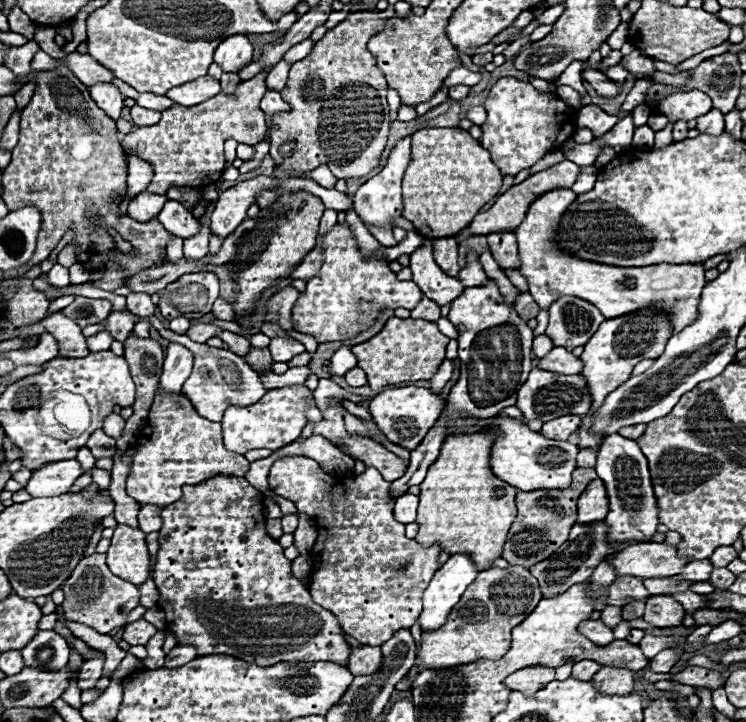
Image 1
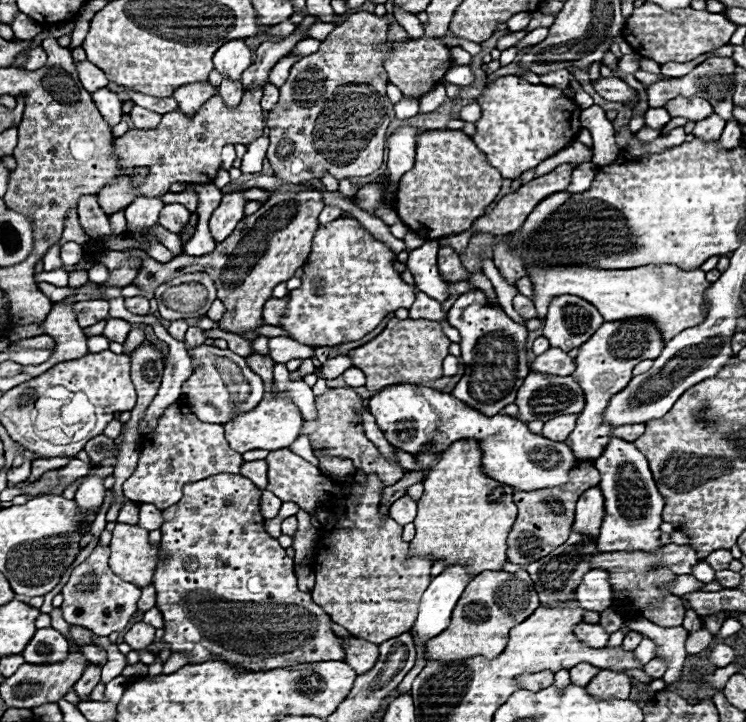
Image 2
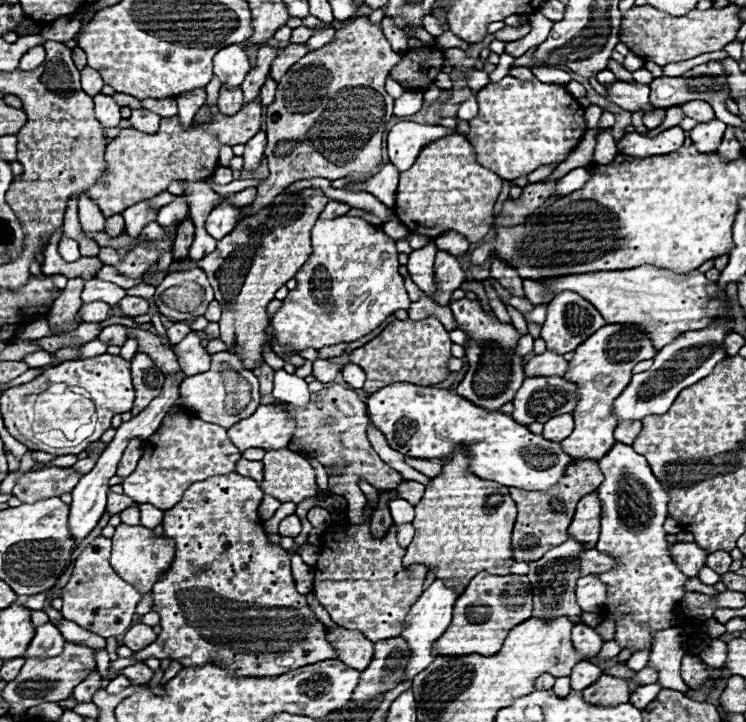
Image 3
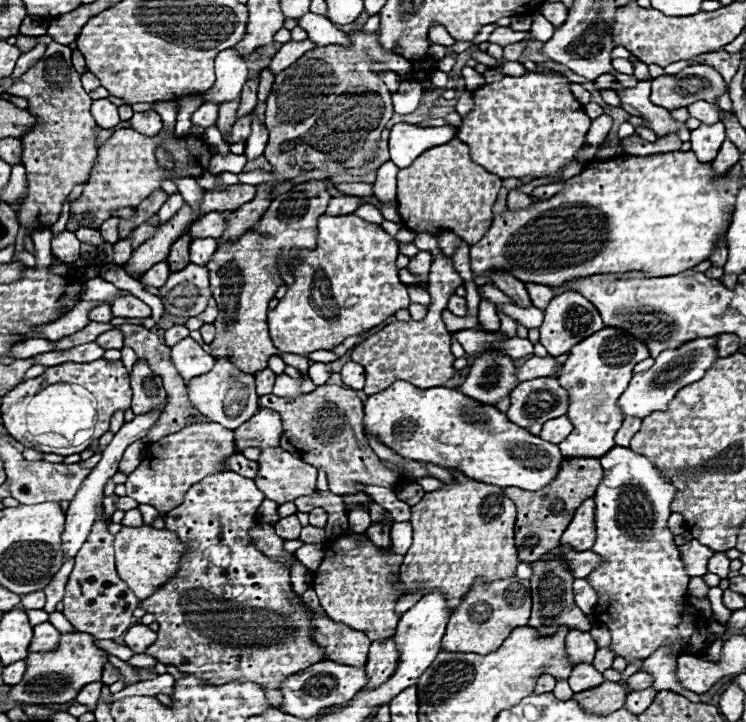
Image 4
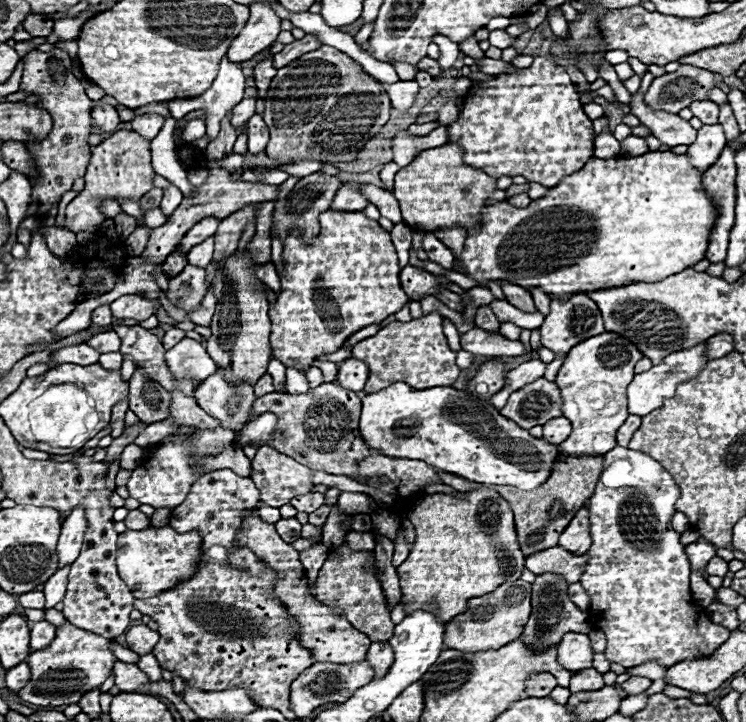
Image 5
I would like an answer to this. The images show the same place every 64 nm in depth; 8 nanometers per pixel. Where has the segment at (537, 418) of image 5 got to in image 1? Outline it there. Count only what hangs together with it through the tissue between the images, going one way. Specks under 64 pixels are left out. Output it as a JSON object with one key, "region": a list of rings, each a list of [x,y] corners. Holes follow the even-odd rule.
{"region":[[[534,368],[530,372],[530,378],[520,386],[518,390],[518,402],[516,406],[522,410],[526,420],[542,420],[548,422],[550,418],[560,418],[562,414],[578,414],[584,416],[590,408],[590,392],[586,386],[586,380],[576,374],[576,376],[562,376],[554,372],[546,372],[540,368]]]}

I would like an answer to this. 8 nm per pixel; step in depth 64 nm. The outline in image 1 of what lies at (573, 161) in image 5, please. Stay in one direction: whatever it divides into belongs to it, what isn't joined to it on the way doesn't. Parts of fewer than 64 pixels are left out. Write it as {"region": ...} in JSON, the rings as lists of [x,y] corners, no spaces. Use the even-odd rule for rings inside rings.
{"region":[[[504,76],[500,78],[492,88],[490,94],[484,102],[486,108],[486,122],[480,126],[482,128],[482,136],[480,136],[480,146],[486,148],[492,156],[492,162],[500,168],[500,172],[504,176],[516,176],[520,170],[526,170],[530,166],[534,166],[538,160],[542,160],[548,152],[558,150],[566,140],[570,140],[574,136],[574,114],[578,114],[578,110],[566,106],[558,94],[546,94],[536,90],[530,82],[522,82],[516,80],[512,76]]]}

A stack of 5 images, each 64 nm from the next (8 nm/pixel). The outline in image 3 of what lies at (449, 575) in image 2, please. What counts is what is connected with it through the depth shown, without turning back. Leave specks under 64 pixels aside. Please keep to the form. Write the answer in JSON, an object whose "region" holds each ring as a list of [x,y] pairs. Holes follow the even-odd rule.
{"region":[[[434,580],[434,582],[430,584],[430,588],[428,588],[428,590],[424,590],[424,594],[418,598],[418,602],[414,602],[414,606],[410,608],[410,614],[406,616],[404,630],[402,630],[402,638],[406,638],[406,642],[408,642],[408,646],[410,646],[410,662],[406,664],[406,670],[404,670],[402,680],[400,680],[398,684],[406,682],[406,680],[414,680],[414,676],[416,676],[416,674],[420,674],[426,666],[430,666],[430,662],[432,662],[432,660],[434,660],[434,656],[436,656],[436,654],[434,654],[434,650],[432,650],[432,646],[434,646],[434,642],[444,634],[444,630],[448,628],[450,618],[452,618],[452,606],[454,606],[456,598],[458,598],[458,594],[456,594],[454,590],[450,590],[450,588],[446,588],[446,586],[442,584],[442,580]]]}

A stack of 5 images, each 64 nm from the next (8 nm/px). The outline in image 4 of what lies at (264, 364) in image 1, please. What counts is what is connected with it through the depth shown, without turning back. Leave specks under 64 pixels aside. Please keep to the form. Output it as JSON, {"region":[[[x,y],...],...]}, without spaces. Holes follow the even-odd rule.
{"region":[[[268,368],[262,370],[262,372],[258,372],[256,374],[256,392],[258,392],[258,396],[270,394],[272,388],[274,388],[274,380],[276,380],[276,376]]]}

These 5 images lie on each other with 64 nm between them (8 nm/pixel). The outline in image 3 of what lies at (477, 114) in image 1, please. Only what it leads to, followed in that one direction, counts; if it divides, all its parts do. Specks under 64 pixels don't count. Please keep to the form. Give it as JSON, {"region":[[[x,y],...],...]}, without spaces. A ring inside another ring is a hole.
{"region":[[[470,96],[468,100],[464,100],[464,102],[460,104],[460,110],[458,110],[458,118],[462,118],[462,120],[470,120],[470,118],[474,118],[474,116],[476,116],[476,112],[478,112],[478,104],[476,104],[476,98],[474,98],[474,96]]]}

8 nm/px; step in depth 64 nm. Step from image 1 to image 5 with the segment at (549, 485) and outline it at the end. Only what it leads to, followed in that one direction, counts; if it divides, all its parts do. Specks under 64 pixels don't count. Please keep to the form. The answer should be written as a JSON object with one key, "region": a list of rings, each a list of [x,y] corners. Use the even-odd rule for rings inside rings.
{"region":[[[396,382],[380,392],[366,394],[362,398],[362,416],[360,416],[360,434],[370,450],[386,454],[390,458],[408,458],[424,460],[426,464],[462,476],[470,482],[480,484],[498,484],[498,486],[516,486],[520,490],[534,490],[550,476],[552,464],[558,456],[556,446],[546,440],[530,436],[526,430],[504,418],[488,400],[482,400],[466,390],[456,390],[450,386],[434,386],[426,390],[414,390],[404,382]]]}

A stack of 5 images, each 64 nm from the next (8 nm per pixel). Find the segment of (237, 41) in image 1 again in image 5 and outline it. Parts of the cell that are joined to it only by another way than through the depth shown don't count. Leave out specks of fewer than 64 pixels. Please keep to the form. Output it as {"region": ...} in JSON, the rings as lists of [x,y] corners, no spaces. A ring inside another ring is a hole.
{"region":[[[222,58],[218,78],[212,82],[206,94],[200,94],[200,98],[188,98],[186,102],[168,102],[168,108],[176,120],[192,110],[204,110],[206,134],[210,136],[210,140],[214,140],[218,136],[222,118],[242,100],[242,92],[244,92],[242,68]]]}

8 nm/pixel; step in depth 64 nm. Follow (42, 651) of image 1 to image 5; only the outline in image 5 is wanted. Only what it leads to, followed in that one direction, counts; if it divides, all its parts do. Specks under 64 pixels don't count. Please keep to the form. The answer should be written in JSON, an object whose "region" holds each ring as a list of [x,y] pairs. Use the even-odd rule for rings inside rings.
{"region":[[[42,620],[42,622],[36,622],[34,628],[32,628],[32,642],[30,642],[30,648],[32,650],[42,650],[46,648],[56,636],[56,626]]]}

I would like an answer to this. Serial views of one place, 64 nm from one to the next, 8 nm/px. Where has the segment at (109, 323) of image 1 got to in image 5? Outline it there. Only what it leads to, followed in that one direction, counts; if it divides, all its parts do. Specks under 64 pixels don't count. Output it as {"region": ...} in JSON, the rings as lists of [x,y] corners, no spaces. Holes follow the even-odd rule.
{"region":[[[102,332],[102,334],[92,336],[86,344],[96,348],[100,354],[108,354],[108,352],[118,352],[120,338],[118,338],[116,332]]]}

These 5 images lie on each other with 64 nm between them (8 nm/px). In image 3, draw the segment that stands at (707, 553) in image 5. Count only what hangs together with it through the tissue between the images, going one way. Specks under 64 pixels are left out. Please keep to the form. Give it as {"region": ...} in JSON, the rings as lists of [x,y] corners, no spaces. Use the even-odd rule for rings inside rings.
{"region":[[[678,542],[672,546],[672,558],[688,578],[698,576],[698,572],[706,564],[706,556],[706,550],[694,546],[694,542]]]}

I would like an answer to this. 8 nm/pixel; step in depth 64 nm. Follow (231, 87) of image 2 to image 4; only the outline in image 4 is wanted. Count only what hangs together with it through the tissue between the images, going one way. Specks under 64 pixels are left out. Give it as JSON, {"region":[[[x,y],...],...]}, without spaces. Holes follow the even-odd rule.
{"region":[[[232,100],[232,102],[220,106],[220,114],[218,114],[218,122],[216,122],[216,126],[220,128],[222,136],[226,136],[226,134],[232,130],[232,124],[234,124],[234,120],[236,120],[238,104],[240,104],[240,100]]]}

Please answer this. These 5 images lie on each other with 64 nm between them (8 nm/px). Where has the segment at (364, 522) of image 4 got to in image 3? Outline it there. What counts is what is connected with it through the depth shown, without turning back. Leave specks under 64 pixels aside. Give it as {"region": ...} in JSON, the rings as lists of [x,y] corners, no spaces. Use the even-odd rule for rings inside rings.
{"region":[[[334,384],[330,388],[322,388],[320,392],[310,394],[310,402],[306,408],[298,408],[286,402],[276,402],[274,396],[262,396],[262,404],[280,404],[290,410],[290,418],[296,422],[294,430],[294,440],[290,442],[300,442],[302,450],[314,460],[318,460],[326,468],[336,468],[328,476],[330,490],[344,496],[348,500],[348,522],[354,526],[360,526],[368,520],[364,514],[366,508],[366,496],[358,488],[360,480],[366,480],[374,488],[380,490],[394,490],[404,478],[384,464],[378,454],[372,450],[368,438],[366,438],[366,428],[368,428],[368,414],[366,414],[366,404],[358,398],[356,390],[344,388],[340,384]]]}

